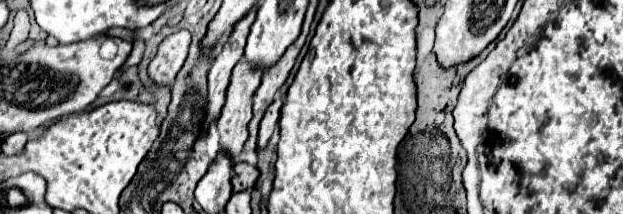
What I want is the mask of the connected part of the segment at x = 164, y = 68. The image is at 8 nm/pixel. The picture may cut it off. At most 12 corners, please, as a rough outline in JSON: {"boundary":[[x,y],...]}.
{"boundary":[[191,34],[167,36],[149,64],[151,80],[173,84],[187,58]]}

